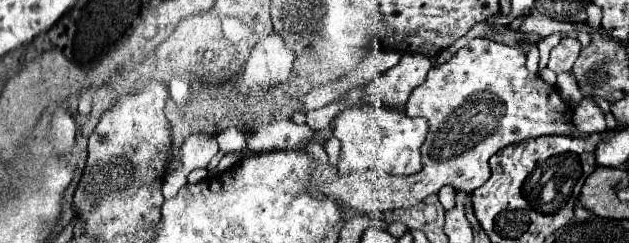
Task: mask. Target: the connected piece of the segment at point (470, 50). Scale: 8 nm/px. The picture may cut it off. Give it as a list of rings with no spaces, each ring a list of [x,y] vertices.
[[[473,38],[465,48],[457,50],[453,58],[441,66],[435,66],[429,70],[429,76],[425,78],[425,84],[417,86],[409,102],[405,106],[405,112],[409,116],[425,116],[429,120],[429,132],[425,138],[425,144],[421,148],[423,154],[423,170],[413,176],[393,176],[387,174],[383,182],[371,182],[365,174],[351,174],[345,180],[341,180],[341,196],[333,194],[339,192],[337,188],[327,190],[327,196],[331,198],[347,198],[351,208],[359,212],[387,212],[393,208],[411,208],[419,202],[423,202],[427,196],[437,194],[443,186],[453,186],[455,190],[473,192],[489,178],[489,158],[499,152],[503,146],[537,138],[543,134],[573,134],[573,136],[587,136],[573,124],[573,108],[561,98],[561,94],[551,88],[553,84],[545,82],[539,74],[533,74],[525,66],[525,52],[519,46],[507,46],[495,40],[487,38]]]

